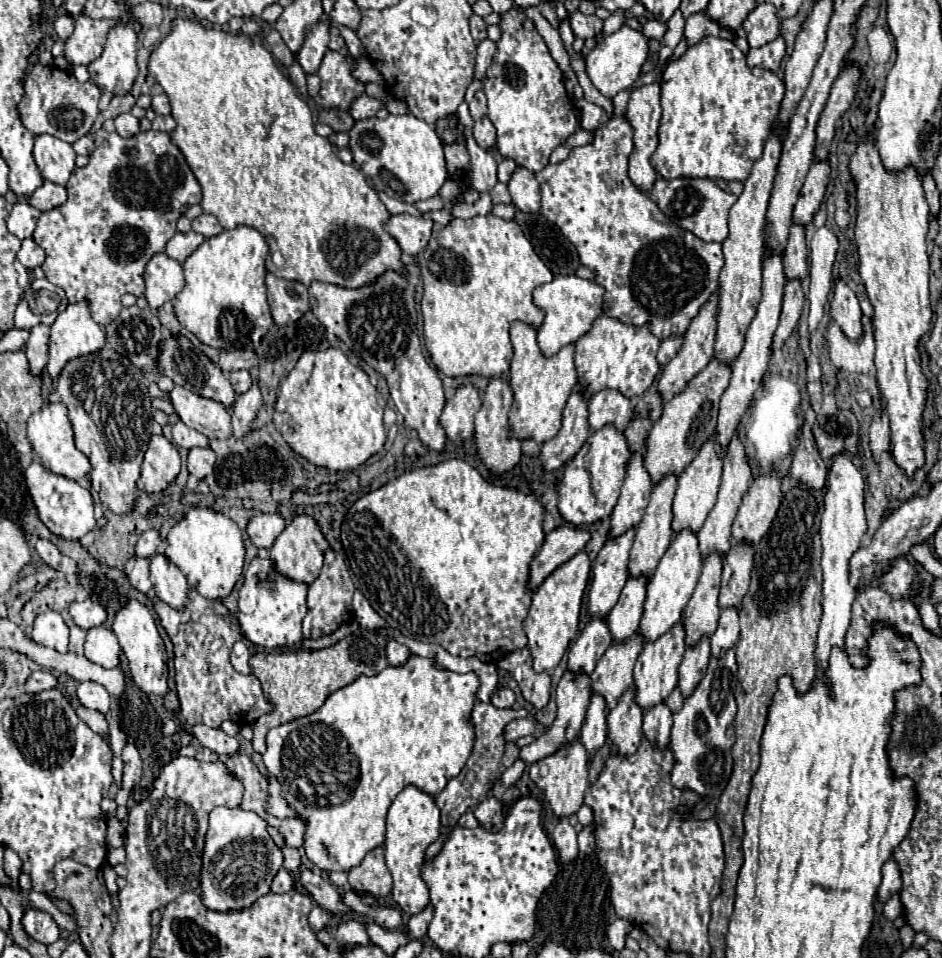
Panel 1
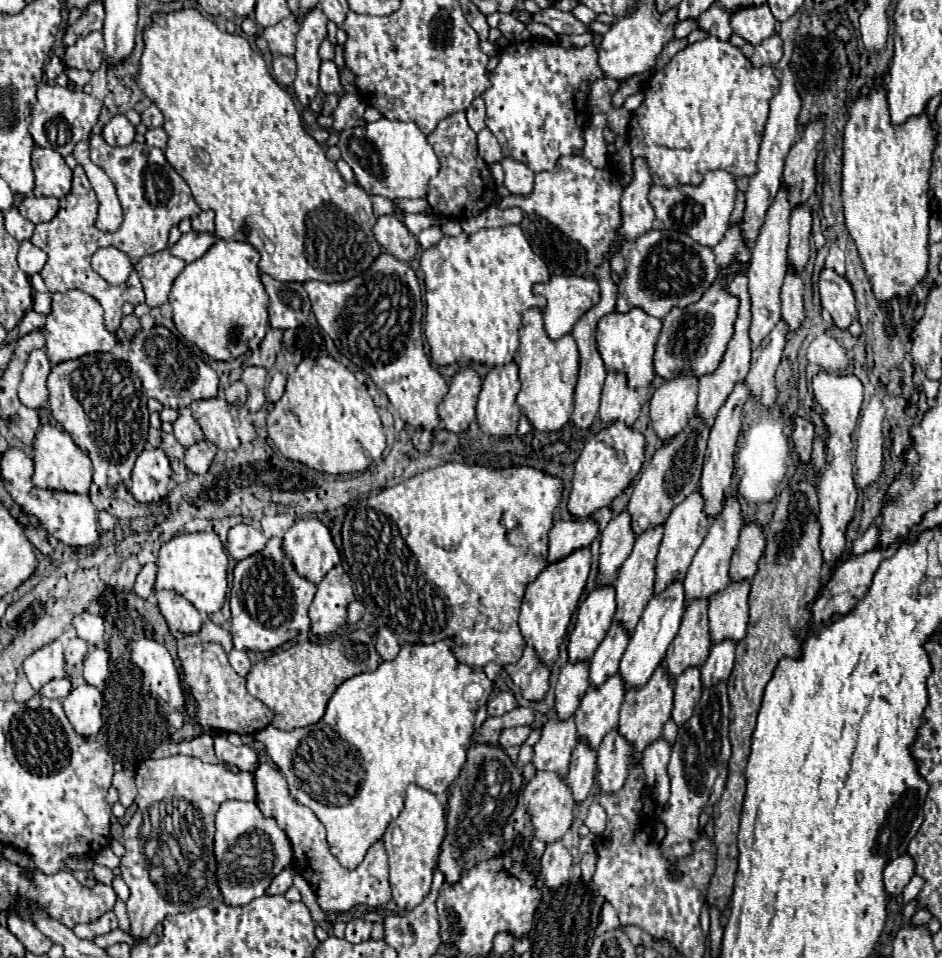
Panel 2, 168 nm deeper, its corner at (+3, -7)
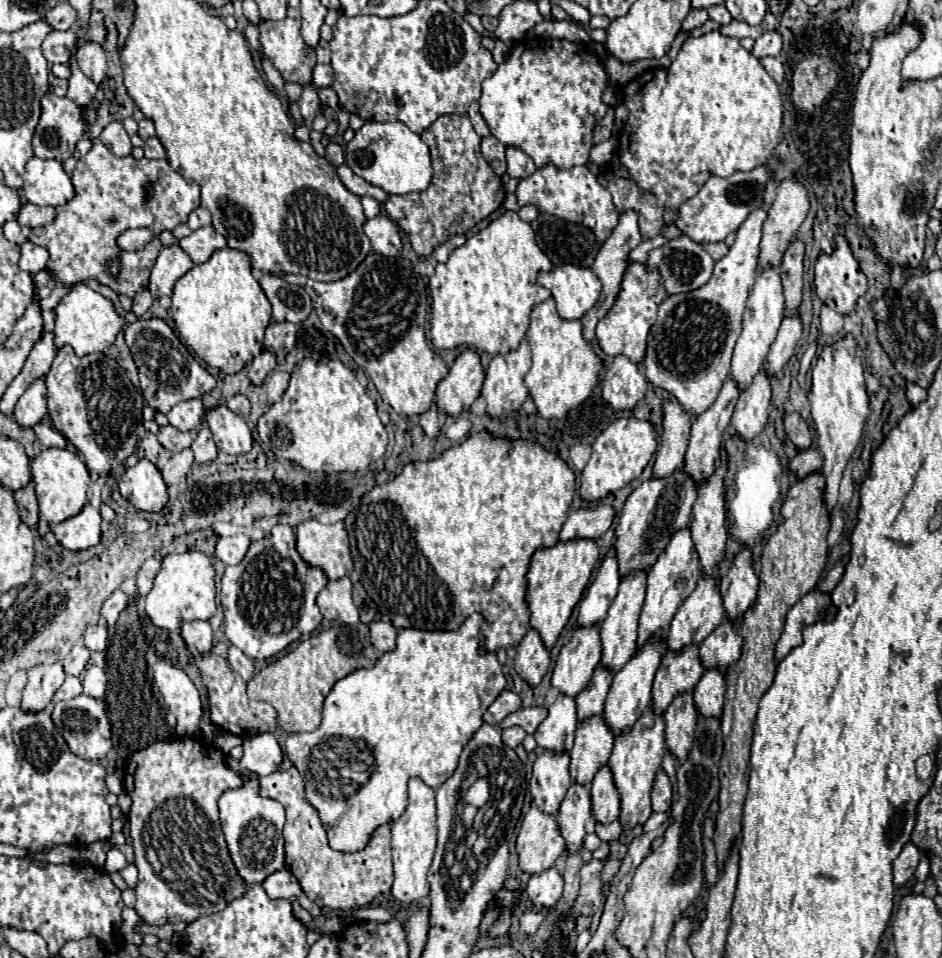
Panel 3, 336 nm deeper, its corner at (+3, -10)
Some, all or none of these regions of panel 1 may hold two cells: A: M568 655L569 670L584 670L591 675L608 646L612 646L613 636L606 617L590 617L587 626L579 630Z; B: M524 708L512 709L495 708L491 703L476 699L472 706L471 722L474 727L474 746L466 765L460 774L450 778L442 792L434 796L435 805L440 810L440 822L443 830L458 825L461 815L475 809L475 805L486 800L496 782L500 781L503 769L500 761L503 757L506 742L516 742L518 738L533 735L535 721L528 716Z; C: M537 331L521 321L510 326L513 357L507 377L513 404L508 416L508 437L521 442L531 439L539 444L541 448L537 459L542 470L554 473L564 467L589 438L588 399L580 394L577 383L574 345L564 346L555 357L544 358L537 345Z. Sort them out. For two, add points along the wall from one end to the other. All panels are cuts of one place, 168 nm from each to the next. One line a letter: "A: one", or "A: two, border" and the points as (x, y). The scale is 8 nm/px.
A: one
B: two, border (528, 716), (515, 717), (503, 729), (503, 736), (506, 741)
C: two, border (577, 385), (572, 389), (564, 404), (557, 433), (540, 445)

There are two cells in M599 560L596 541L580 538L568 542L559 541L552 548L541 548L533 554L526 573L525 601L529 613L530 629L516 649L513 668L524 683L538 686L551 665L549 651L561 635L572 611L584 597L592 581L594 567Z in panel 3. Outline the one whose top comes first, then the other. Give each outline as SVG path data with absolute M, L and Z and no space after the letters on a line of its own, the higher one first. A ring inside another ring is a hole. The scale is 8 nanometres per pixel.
M580 538L559 541L552 548L541 548L533 554L526 573L525 601L529 613L530 629L538 632L544 646L550 651L561 635L572 611L584 597L592 581L594 567L599 560L596 541Z
M529 629L516 649L513 668L524 683L538 686L551 665L549 650L544 646L538 632Z

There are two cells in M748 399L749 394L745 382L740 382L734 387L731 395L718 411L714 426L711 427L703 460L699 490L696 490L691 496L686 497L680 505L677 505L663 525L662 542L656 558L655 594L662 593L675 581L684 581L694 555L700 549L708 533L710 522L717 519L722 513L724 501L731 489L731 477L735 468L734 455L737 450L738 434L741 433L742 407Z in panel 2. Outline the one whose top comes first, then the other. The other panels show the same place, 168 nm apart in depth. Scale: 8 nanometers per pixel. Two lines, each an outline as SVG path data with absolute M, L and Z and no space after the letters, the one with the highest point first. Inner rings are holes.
M740 382L734 387L731 395L726 399L722 408L718 411L714 426L711 427L709 439L707 441L706 452L701 471L699 493L704 500L704 512L708 515L709 522L717 519L722 513L724 501L731 489L731 477L735 468L735 452L738 434L742 425L742 407L748 401L749 394L745 382Z
M699 490L686 497L685 501L673 509L663 525L662 542L657 553L654 580L655 594L662 593L675 581L684 581L694 555L704 542L709 525L708 515L704 512L704 500L700 496Z

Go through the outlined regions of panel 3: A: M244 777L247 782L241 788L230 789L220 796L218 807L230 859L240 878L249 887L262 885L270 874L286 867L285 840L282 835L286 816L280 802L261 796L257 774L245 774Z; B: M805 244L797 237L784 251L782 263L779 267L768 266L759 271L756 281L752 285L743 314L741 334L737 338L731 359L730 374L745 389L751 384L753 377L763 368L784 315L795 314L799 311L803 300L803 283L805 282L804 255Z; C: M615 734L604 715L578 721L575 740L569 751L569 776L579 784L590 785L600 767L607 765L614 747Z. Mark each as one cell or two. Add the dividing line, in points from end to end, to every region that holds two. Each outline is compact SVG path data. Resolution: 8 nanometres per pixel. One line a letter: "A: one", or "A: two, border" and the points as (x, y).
A: one
B: two, border (779, 267), (783, 291), (785, 314)
C: one

